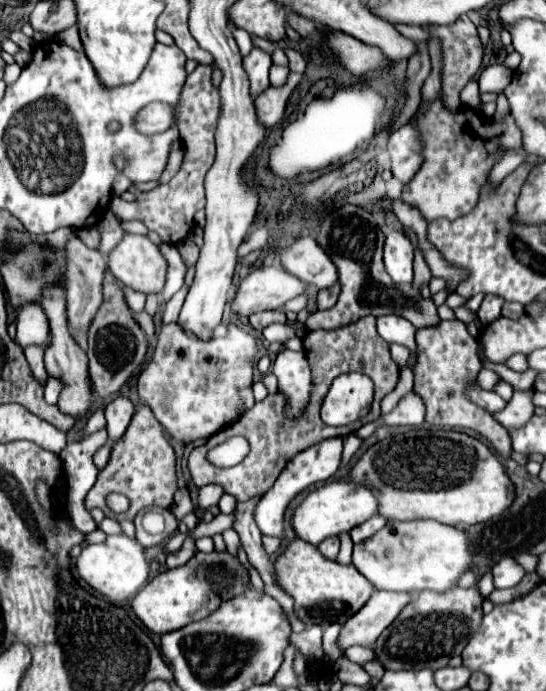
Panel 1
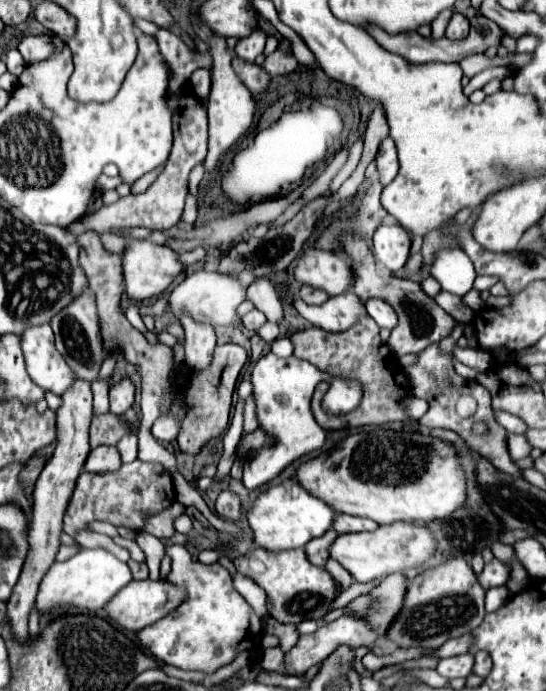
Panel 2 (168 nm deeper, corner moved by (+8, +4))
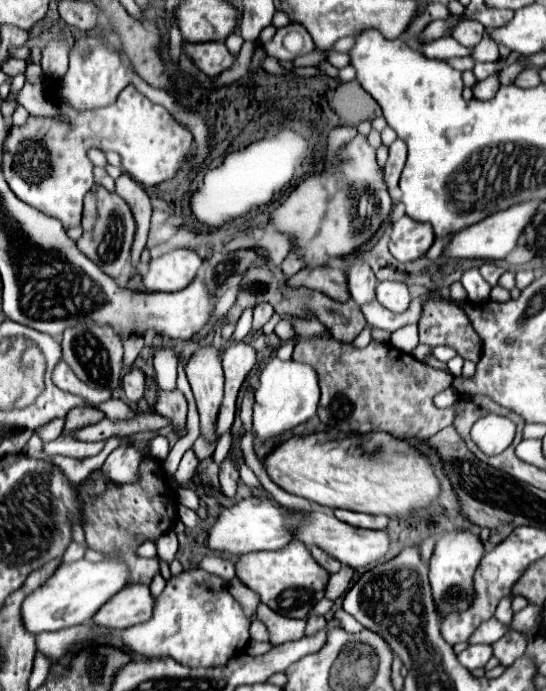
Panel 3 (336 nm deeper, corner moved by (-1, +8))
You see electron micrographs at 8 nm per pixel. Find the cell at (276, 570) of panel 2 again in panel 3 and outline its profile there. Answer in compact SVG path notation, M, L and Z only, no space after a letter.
M292 540L278 552L250 552L240 556L236 562L236 576L258 592L264 604L288 618L306 618L312 606L324 598L330 580L330 574L316 564L310 550L300 540Z

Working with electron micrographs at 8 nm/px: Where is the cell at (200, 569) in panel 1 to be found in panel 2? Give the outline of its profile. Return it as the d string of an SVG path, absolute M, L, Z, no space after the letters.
M133 580L131 584L127 584L123 590L119 590L113 600L105 606L105 614L109 620L117 622L121 628L125 630L131 630L131 632L139 632L139 628L145 628L149 624L153 624L155 620L167 616L167 612L175 610L183 598L187 594L183 592L183 588L179 586L173 586L173 584L167 584L163 580Z

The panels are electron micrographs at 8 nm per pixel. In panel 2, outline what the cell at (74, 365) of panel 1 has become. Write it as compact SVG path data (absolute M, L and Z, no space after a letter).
M75 380L71 390L67 390L63 396L63 406L57 412L57 428L59 428L59 442L55 446L53 458L47 460L37 486L35 486L35 502L33 502L33 522L29 530L29 554L25 560L25 566L21 570L21 576L13 588L13 594L7 602L7 620L11 624L13 638L23 644L27 640L27 620L29 612L35 604L35 596L39 590L39 584L45 576L45 572L51 568L55 562L55 554L59 552L59 536L63 532L63 516L69 504L69 498L73 494L75 482L83 470L83 464L89 454L89 422L93 414L93 394L91 394L91 384L83 384L83 380Z

